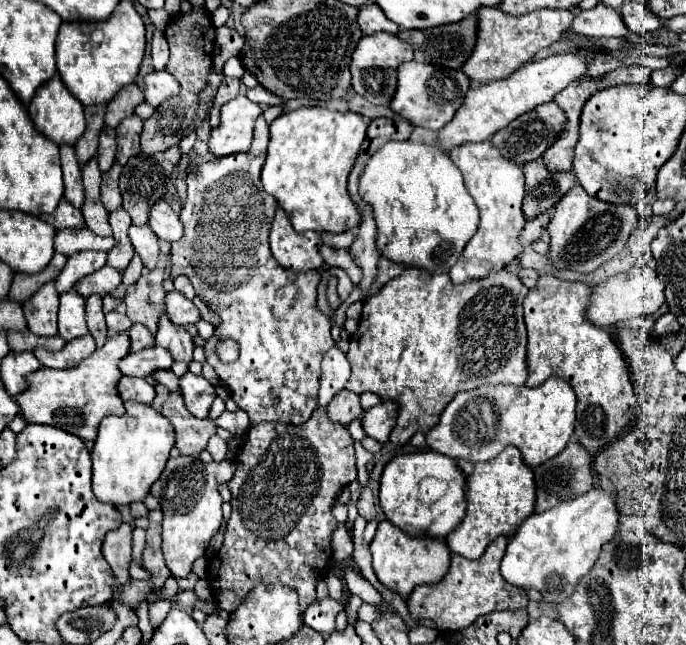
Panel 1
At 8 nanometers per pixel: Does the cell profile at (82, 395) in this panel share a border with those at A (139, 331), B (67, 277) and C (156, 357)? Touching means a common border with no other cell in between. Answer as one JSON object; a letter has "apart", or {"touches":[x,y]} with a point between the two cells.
{"A":{"touches":[129,341]},"B":"apart","C":{"touches":[119,362]}}

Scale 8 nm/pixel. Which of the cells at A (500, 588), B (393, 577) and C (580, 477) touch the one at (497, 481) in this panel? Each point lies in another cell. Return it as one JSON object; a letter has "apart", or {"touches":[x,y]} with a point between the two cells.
{"A":{"touches":[484,551]},"B":{"touches":[448,547]},"C":{"touches":[535,490]}}

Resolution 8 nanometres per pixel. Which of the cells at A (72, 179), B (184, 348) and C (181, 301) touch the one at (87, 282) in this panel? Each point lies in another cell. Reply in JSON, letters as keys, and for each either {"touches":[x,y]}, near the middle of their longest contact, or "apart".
{"A":"apart","B":"apart","C":"apart"}

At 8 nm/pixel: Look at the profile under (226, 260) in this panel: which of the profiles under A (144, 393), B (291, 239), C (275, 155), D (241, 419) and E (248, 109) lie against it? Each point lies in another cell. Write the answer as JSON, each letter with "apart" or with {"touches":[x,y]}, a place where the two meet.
{"A":"apart","B":{"touches":[273,254]},"C":{"touches":[261,170]},"D":{"touches":[246,414]},"E":{"touches":[250,145]}}

